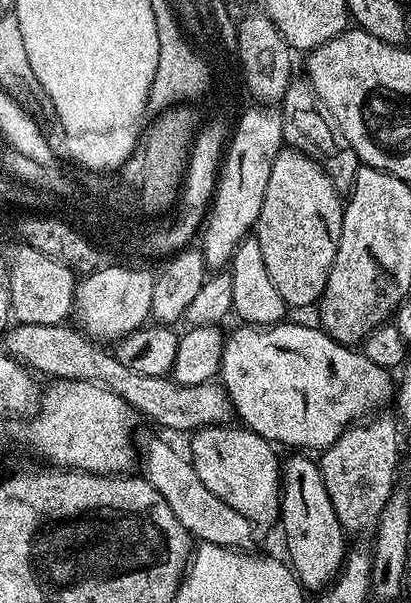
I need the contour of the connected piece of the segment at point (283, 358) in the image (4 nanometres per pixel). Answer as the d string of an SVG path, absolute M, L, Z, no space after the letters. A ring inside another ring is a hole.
M282 320L276 326L241 324L238 330L228 331L223 344L219 382L231 400L236 417L242 418L240 421L248 429L278 447L297 446L293 448L301 452L324 452L339 440L348 426L394 401L395 378L389 375L392 373L386 367L371 364L360 349L344 346L316 325L300 326L289 321Z

